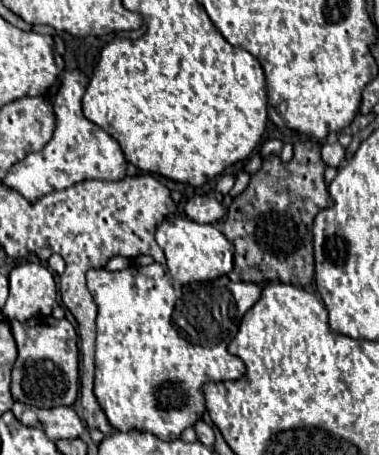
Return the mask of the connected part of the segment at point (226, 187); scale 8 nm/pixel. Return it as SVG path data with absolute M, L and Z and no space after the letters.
M228 174L221 175L215 189L212 191L214 193L219 192L223 195L227 195L233 188L235 183L235 177Z

